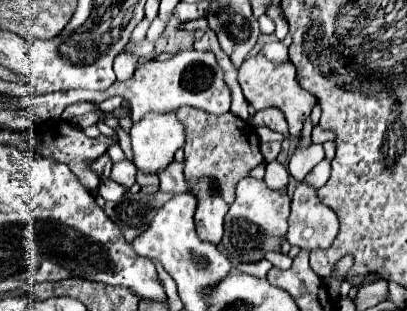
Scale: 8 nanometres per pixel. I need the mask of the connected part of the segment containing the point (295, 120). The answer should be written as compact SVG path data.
M254 55L254 57L246 59L242 63L242 67L238 69L238 83L240 83L242 91L244 91L246 101L256 111L266 109L266 107L278 107L286 115L286 121L290 125L290 135L300 135L304 121L310 117L310 113L312 113L312 109L316 105L314 95L310 95L308 91L304 91L298 85L296 67L292 63L276 65L276 63L270 63L266 59L262 59L260 55Z

